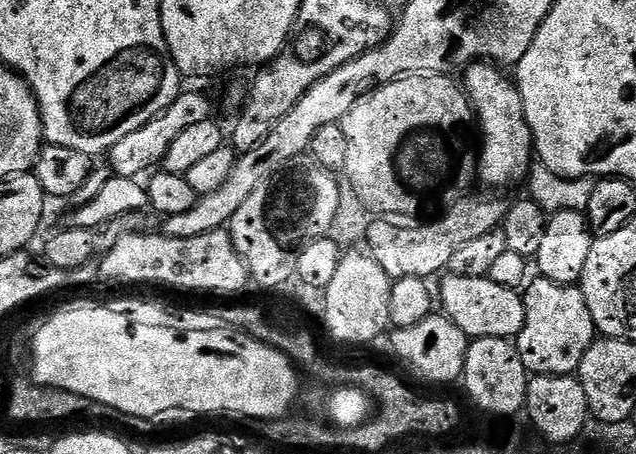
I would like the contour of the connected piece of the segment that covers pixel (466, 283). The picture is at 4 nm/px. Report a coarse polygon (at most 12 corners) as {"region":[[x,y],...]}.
{"region":[[487,277],[440,278],[439,305],[470,339],[516,339],[525,299]]}

